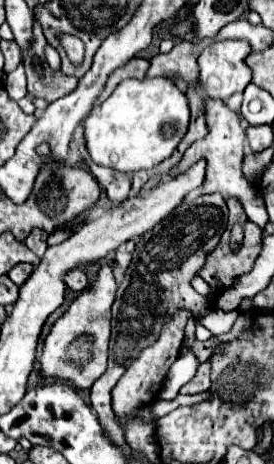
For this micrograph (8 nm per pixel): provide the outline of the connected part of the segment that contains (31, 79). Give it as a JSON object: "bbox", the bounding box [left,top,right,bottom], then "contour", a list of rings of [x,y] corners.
{"bbox":[23,21,77,103],"contour":[[[35,21],[33,33],[37,35],[33,47],[29,49],[29,55],[23,57],[25,73],[27,73],[27,91],[33,97],[41,97],[47,103],[53,103],[61,99],[63,95],[69,95],[77,87],[75,77],[65,77],[61,71],[53,71],[49,63],[45,61],[43,47],[45,47],[45,37],[41,35],[41,27]]]}

